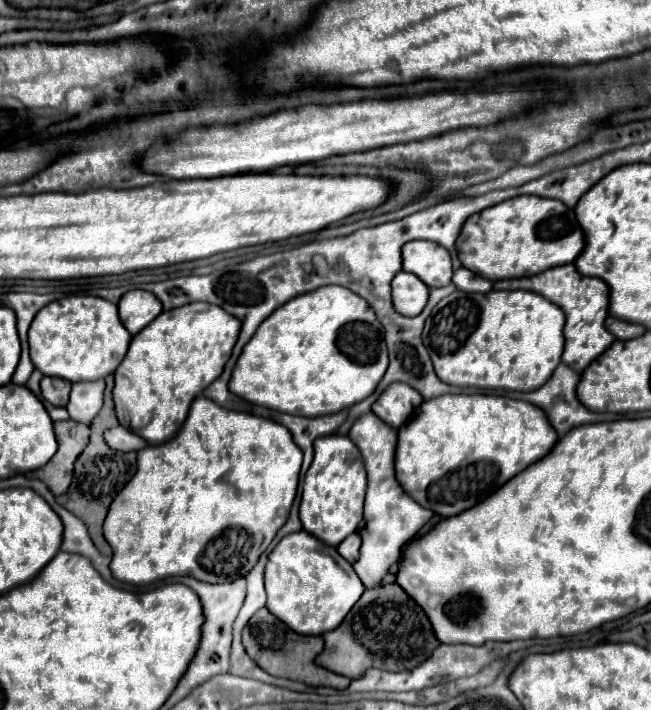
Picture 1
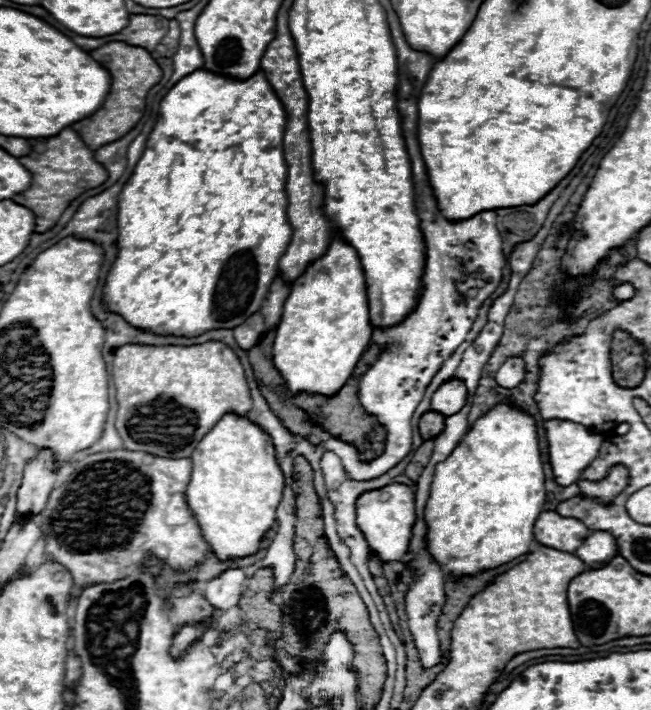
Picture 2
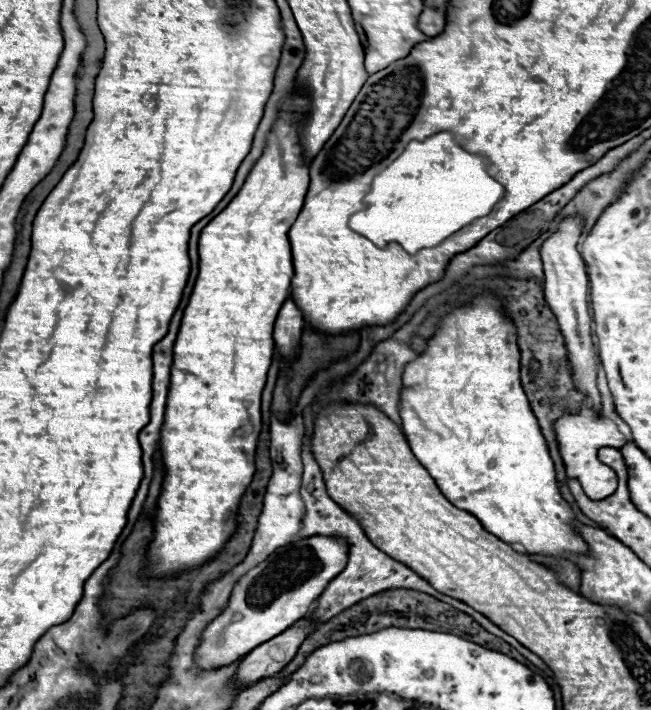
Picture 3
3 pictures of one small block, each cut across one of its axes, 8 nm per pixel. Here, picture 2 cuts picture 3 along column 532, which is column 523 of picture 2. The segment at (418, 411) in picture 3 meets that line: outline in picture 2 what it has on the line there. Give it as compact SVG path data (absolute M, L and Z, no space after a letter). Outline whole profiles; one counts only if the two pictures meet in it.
M500 404L478 420L478 424L464 434L456 450L436 466L430 498L424 510L424 522L428 526L426 548L452 580L498 568L530 550L530 544L534 542L534 522L542 512L544 498L544 470L540 462L536 424L516 406Z

